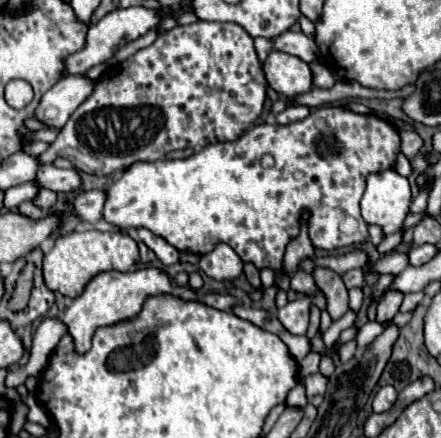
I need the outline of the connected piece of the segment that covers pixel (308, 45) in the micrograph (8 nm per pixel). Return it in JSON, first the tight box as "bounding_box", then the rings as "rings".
{"bounding_box":[274,32,318,62],"rings":[[[284,32],[284,36],[278,36],[274,40],[274,48],[280,50],[280,52],[286,52],[286,54],[292,54],[292,56],[298,56],[300,60],[304,62],[314,62],[316,60],[316,54],[318,54],[318,46],[312,38],[304,36],[302,32]]]}

